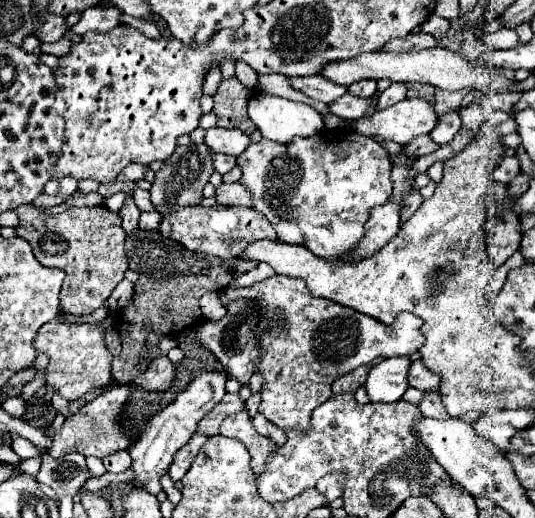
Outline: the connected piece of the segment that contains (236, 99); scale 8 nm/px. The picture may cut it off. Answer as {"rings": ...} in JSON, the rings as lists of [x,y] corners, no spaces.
{"rings":[[[236,75],[230,79],[222,79],[214,95],[214,109],[212,109],[212,113],[218,117],[218,127],[236,127],[250,135],[256,129],[256,125],[246,113],[250,97],[252,97],[250,89],[244,87],[236,79]]]}

